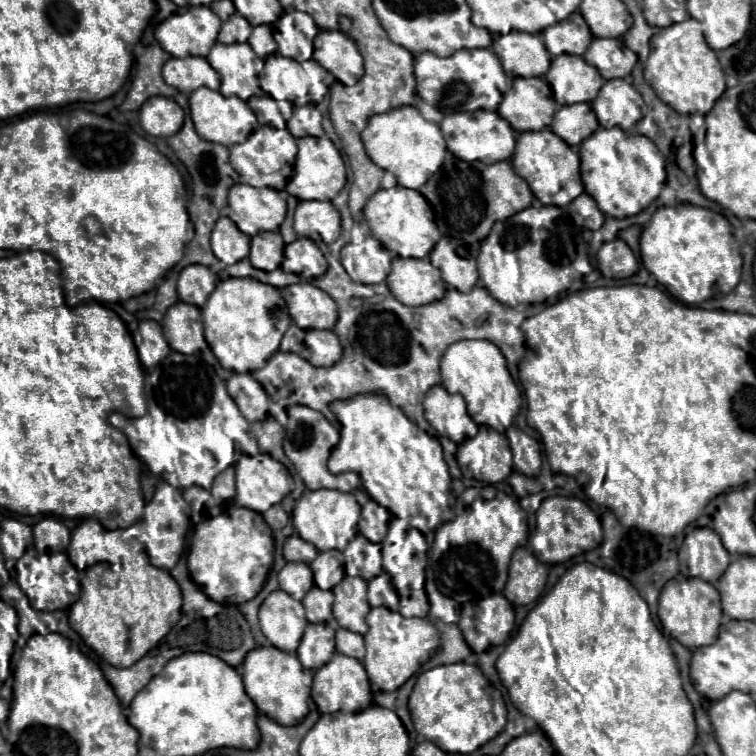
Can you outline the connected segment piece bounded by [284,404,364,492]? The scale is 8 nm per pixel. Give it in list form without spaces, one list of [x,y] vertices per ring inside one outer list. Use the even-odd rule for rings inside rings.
[[[288,406],[288,426],[286,426],[286,440],[284,440],[284,452],[292,460],[298,476],[304,480],[308,490],[320,490],[320,488],[334,488],[340,492],[356,492],[364,490],[362,480],[358,474],[330,474],[326,462],[330,456],[330,450],[340,442],[340,432],[334,424],[326,420],[326,416],[318,410],[312,410],[308,406]]]

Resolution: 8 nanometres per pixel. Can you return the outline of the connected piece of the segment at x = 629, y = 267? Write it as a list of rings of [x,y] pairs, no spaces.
[[[612,240],[598,252],[598,268],[606,278],[628,278],[638,272],[638,260],[624,240]]]

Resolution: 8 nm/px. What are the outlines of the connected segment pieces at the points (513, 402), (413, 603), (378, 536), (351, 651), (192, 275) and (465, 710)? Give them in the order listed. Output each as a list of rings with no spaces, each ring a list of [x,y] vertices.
[[[460,340],[450,344],[440,360],[440,374],[442,386],[450,394],[460,394],[466,400],[468,412],[476,424],[490,426],[502,434],[510,428],[520,410],[522,396],[496,344],[488,340]]]
[[[416,590],[412,592],[412,596],[400,599],[400,614],[406,618],[412,618],[412,616],[426,618],[428,610],[430,610],[430,604],[424,590]]]
[[[368,500],[362,506],[362,516],[358,522],[360,534],[366,536],[370,542],[380,542],[386,536],[390,520],[392,520],[392,514],[384,506],[380,506],[374,500]]]
[[[338,628],[336,630],[336,650],[346,654],[346,656],[354,656],[356,660],[362,660],[362,656],[364,656],[364,638],[356,632]]]
[[[192,264],[180,272],[178,296],[186,304],[202,308],[214,288],[216,288],[216,274],[206,266]]]
[[[464,662],[422,672],[410,694],[408,710],[416,732],[450,754],[472,754],[476,748],[498,736],[506,726],[502,694],[488,684],[478,666]]]

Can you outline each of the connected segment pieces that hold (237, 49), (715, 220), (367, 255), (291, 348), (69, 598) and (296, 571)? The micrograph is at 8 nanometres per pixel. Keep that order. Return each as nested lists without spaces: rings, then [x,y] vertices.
[[[214,44],[206,60],[222,76],[222,96],[248,100],[262,94],[259,71],[263,71],[265,61],[254,54],[250,44]]]
[[[694,204],[662,206],[644,226],[640,236],[642,264],[658,284],[684,304],[700,304],[712,296],[722,296],[734,290],[742,274],[740,246],[732,244],[730,222],[708,208]]]
[[[372,236],[360,244],[346,244],[342,248],[342,266],[354,282],[378,284],[390,274],[390,252]]]
[[[292,324],[290,328],[288,328],[288,332],[284,334],[284,338],[282,338],[282,344],[280,344],[280,350],[282,352],[300,352],[302,350],[302,340],[304,340],[304,330],[302,328],[298,328],[296,324]]]
[[[28,548],[26,556],[22,556],[16,562],[16,574],[18,574],[18,584],[22,592],[28,596],[30,604],[34,610],[66,610],[70,608],[80,596],[80,582],[78,571],[63,552],[40,553],[36,548]]]
[[[288,562],[280,572],[278,572],[278,582],[284,592],[290,592],[296,600],[302,600],[304,594],[314,586],[312,570],[308,564],[302,562]]]

